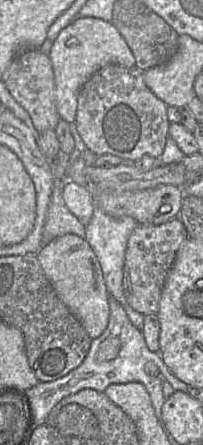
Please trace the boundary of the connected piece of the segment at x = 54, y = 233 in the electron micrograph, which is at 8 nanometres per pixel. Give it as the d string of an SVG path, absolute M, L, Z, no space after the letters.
M64 182L54 183L51 202L44 223L42 244L47 245L51 240L66 234L75 234L85 238L85 227L67 208L62 187Z

